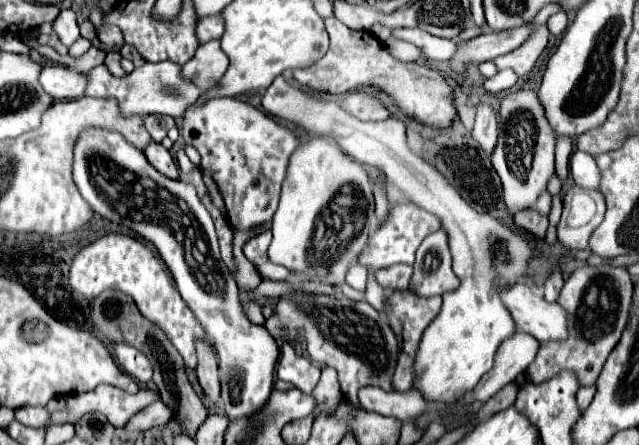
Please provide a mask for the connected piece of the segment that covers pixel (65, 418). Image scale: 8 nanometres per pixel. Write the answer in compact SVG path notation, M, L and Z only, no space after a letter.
M99 384L97 388L79 394L79 396L69 396L67 406L59 412L51 414L51 424L61 424L61 422L77 422L83 414L87 412L101 412L107 416L107 420L121 428L129 422L131 416L147 408L151 402L159 400L159 394L155 390L139 390L137 394L123 392L115 386L109 384Z

